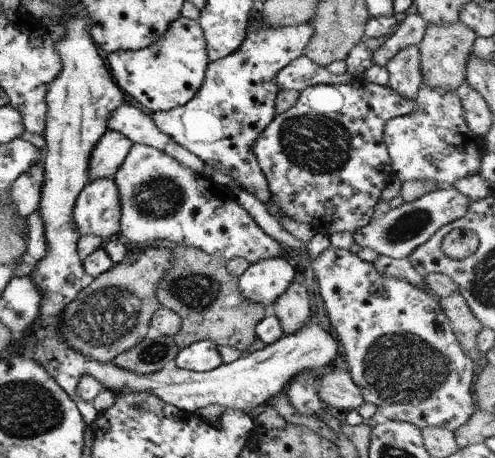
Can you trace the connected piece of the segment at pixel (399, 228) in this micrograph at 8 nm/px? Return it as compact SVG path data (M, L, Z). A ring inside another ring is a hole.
M442 186L421 196L418 200L403 203L386 214L376 214L368 226L356 231L356 243L376 250L379 255L405 259L415 248L424 244L439 228L462 218L471 200L454 186Z

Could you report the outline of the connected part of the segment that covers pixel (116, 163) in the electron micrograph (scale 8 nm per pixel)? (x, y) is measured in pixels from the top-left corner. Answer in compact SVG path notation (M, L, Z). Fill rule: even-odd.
M107 129L91 154L89 160L90 180L113 177L131 151L132 145L133 142L122 133L114 129Z

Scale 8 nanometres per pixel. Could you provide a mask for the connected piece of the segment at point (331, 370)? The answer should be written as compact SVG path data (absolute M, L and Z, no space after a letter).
M344 365L330 366L320 375L320 378L319 397L328 407L349 412L364 404L361 386L352 380L351 374Z

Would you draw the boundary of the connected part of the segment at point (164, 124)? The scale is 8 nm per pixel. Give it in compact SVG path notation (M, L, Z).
M258 7L251 10L240 48L207 64L202 86L186 104L168 111L154 111L150 116L174 142L187 148L208 167L228 175L238 187L253 194L261 203L268 204L271 192L257 163L253 144L259 132L276 116L275 100L280 93L276 75L303 55L315 28L308 21L285 27L259 24L257 12Z

